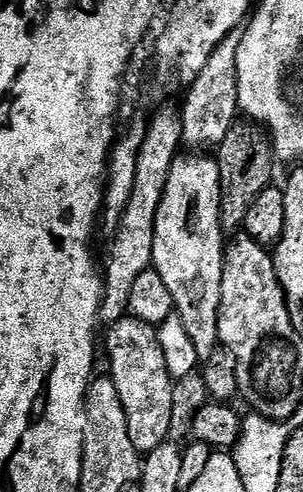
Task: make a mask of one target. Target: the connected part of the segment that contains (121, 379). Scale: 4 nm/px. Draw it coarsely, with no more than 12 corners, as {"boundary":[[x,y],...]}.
{"boundary":[[110,325],[109,377],[140,454],[169,440],[174,383],[158,327]]}

